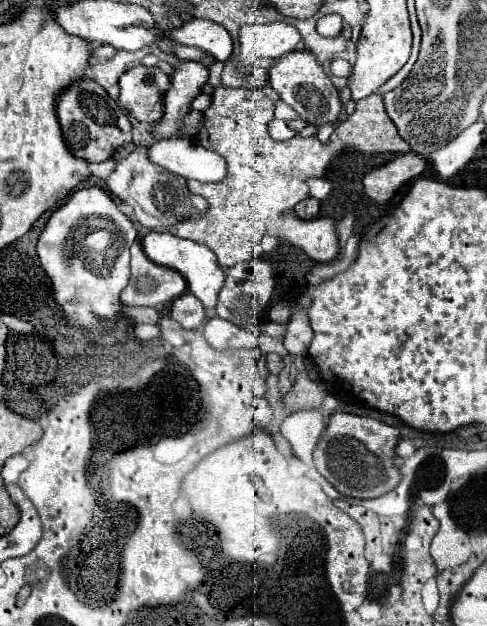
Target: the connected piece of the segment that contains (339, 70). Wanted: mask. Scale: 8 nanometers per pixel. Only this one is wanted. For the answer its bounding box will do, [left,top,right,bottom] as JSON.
[331,58,351,76]

